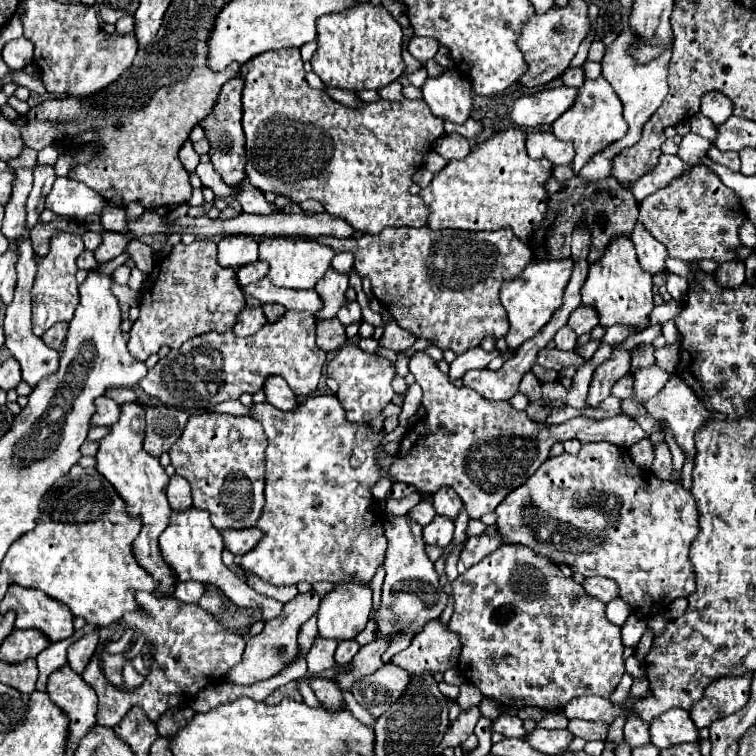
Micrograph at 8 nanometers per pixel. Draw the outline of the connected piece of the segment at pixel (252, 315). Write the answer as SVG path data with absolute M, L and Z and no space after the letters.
M245 308L239 314L239 320L237 320L233 332L235 332L235 336L247 338L247 336L257 334L265 324L267 324L267 318L265 318L261 308Z

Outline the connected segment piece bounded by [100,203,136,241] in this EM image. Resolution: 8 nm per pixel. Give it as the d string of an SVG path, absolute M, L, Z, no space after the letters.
M107 204L100 215L101 223L105 230L113 230L125 234L129 240L135 240L135 236L127 230L127 216L124 208Z

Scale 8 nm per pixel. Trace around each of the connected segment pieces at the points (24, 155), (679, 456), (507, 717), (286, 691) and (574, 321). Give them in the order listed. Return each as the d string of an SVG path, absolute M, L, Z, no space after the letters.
M25 147L19 157L7 161L7 164L9 164L13 169L19 167L33 168L36 165L37 155L38 153L36 151Z
M665 430L665 442L667 442L667 446L669 446L671 454L673 454L673 472L681 472L681 468L685 464L685 456L683 456L681 448L677 446L677 442L675 442L675 438L671 436L669 430Z
M503 712L503 714L493 722L493 730L495 730L495 732L501 732L501 734L505 734L505 736L517 736L517 738L521 738L521 736L527 734L523 727L523 721L519 716L509 714L509 712Z
M293 680L293 682L289 682L289 684L285 684L285 686L281 686L281 688L277 688L267 700L265 700L265 704L269 704L269 706L273 706L273 704L279 704L283 698L293 698L293 700L297 700L297 702L301 702L303 698L301 698L301 694L299 694L299 690L297 690L297 686L295 686L297 682Z
M579 306L575 312L571 312L567 322L567 326L575 334L589 334L597 324L599 324L599 316L595 316L595 310L587 306Z

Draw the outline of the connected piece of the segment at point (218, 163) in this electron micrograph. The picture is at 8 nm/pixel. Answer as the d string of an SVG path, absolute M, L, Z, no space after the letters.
M237 76L235 80L227 82L221 90L221 96L211 112L211 116L207 116L207 120L203 120L199 126L205 130L207 140L211 142L211 164L215 166L215 172L223 178L225 184L239 184L241 180L245 180L245 136L243 136L243 128L241 128L241 90L243 90L243 80L241 76Z

